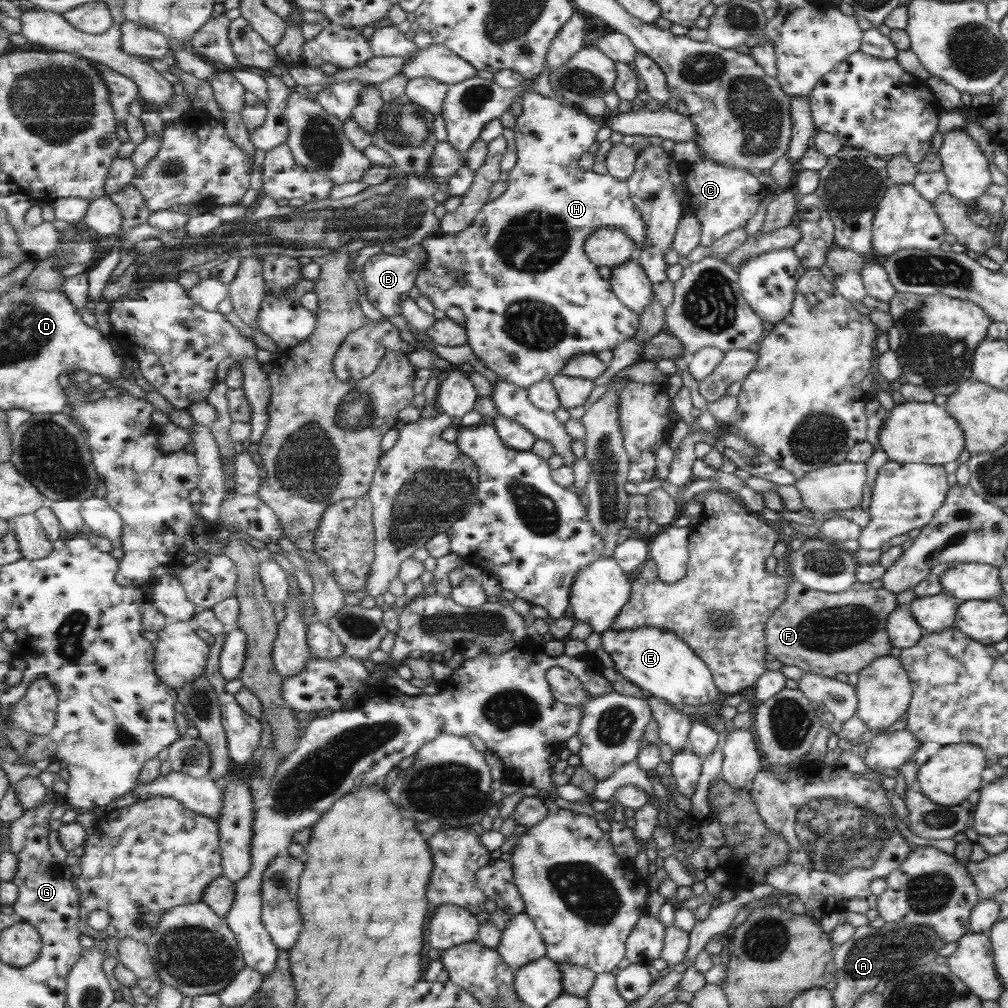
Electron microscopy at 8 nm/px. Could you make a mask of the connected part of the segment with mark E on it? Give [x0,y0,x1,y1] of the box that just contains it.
[601,626,722,706]

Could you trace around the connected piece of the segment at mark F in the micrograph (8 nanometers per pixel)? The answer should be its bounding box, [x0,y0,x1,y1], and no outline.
[764,578,898,678]

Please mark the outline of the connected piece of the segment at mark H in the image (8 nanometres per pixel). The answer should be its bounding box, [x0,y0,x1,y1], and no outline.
[416,90,648,389]

